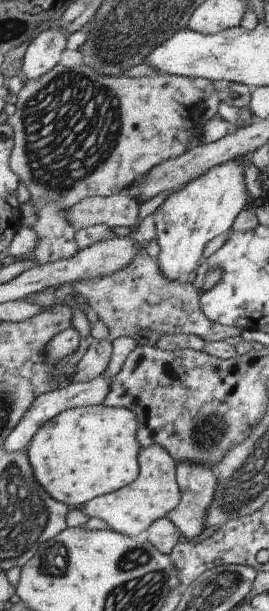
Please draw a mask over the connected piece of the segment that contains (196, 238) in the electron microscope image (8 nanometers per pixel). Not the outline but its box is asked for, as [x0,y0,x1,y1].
[152,154,250,280]

